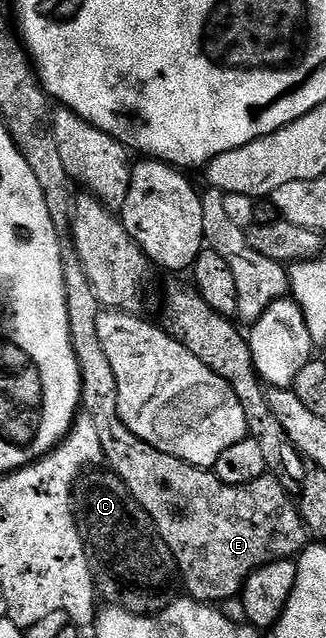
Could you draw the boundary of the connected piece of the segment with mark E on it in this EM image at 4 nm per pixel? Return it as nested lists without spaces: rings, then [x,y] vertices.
[[[70,239],[60,242],[62,251],[63,277],[66,279],[67,314],[70,315],[71,342],[74,343],[75,354],[78,355],[83,389],[80,396],[81,414],[92,418],[96,425],[108,465],[111,466],[140,508],[148,515],[149,522],[156,534],[163,539],[166,547],[170,547],[176,560],[179,580],[188,591],[187,596],[204,604],[221,604],[232,597],[240,597],[244,584],[255,570],[278,560],[295,558],[310,545],[310,534],[304,521],[300,518],[300,510],[296,507],[290,494],[282,487],[277,477],[266,475],[262,479],[254,479],[254,483],[246,485],[227,485],[216,477],[215,472],[187,465],[184,461],[174,459],[154,448],[148,447],[138,439],[124,424],[118,415],[118,387],[114,377],[114,369],[110,359],[99,342],[96,323],[102,306],[90,281],[86,277],[85,268],[78,257],[76,245]]]

